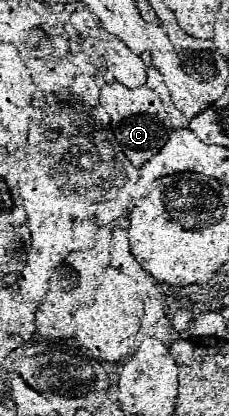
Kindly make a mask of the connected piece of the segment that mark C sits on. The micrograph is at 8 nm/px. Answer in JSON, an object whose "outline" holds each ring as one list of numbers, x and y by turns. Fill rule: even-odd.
{"outline":[[105,81,101,91,99,91,99,103,101,107,109,113,109,129,113,133,115,145,125,153,125,157,139,169,143,163,165,145,169,133,171,133,171,123,167,119,167,113,157,97,157,93,145,85,141,87,125,87,119,85,117,81]]}

